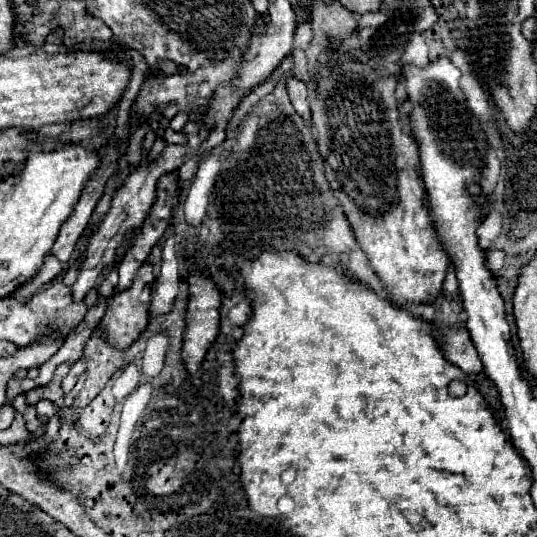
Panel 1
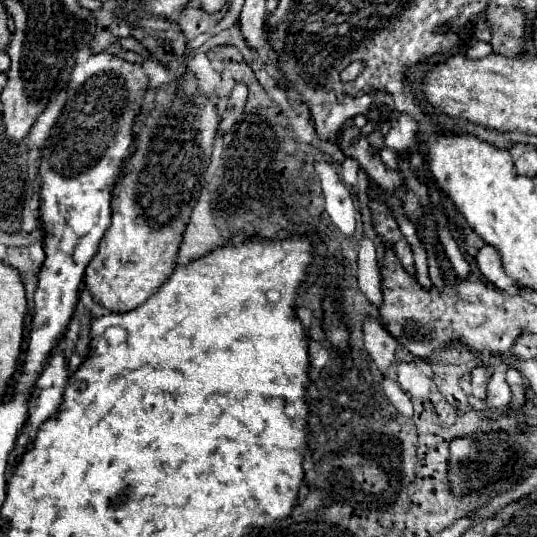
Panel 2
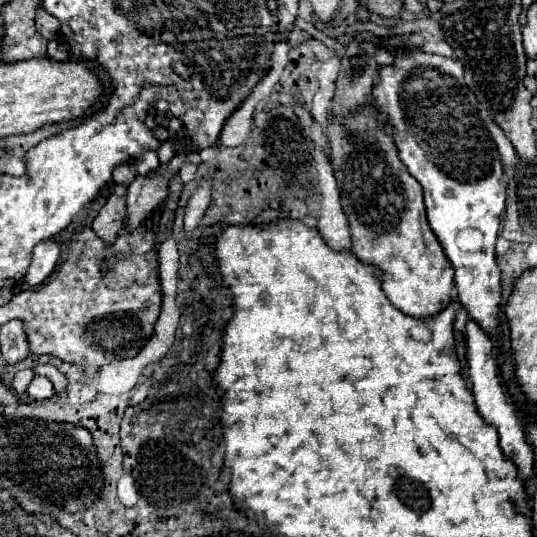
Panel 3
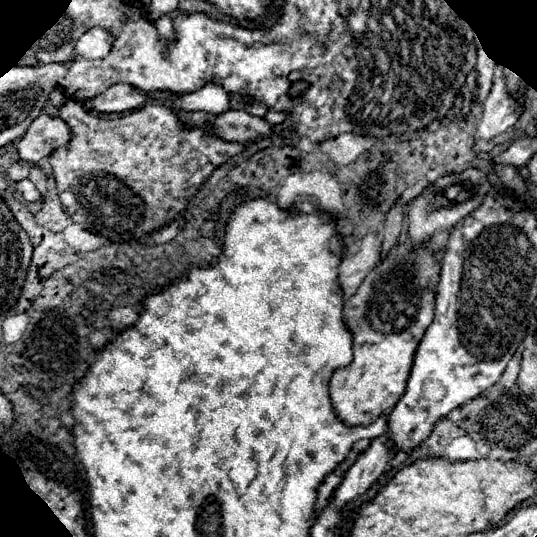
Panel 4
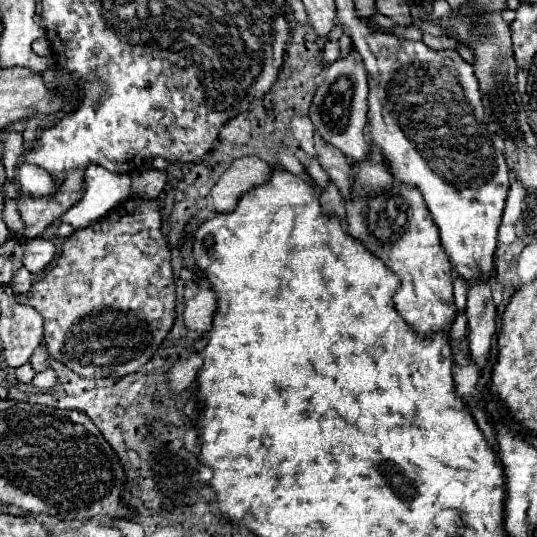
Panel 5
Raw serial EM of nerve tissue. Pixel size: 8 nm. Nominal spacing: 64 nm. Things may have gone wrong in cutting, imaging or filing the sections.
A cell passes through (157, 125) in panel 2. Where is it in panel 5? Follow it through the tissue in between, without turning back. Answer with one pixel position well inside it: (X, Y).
(391, 220)

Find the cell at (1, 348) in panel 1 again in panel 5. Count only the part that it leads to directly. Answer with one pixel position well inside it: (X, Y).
(22, 328)

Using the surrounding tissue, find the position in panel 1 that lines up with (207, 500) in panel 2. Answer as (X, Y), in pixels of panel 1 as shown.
(329, 500)

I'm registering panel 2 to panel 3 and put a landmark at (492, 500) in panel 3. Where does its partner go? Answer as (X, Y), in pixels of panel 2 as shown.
(44, 500)

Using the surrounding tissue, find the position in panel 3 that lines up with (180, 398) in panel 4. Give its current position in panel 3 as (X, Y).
(298, 423)

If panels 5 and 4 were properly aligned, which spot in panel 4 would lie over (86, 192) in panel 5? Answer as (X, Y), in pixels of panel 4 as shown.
(194, 85)

